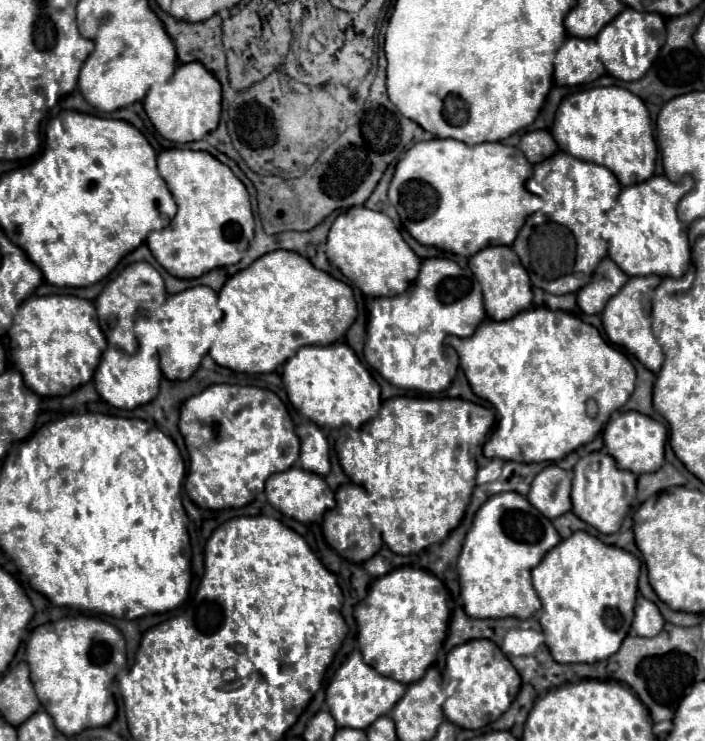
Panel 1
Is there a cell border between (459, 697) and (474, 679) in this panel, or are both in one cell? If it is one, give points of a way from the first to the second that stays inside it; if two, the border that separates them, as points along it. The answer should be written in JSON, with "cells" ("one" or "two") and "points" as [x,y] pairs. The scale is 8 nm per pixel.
{"cells":"one","points":[[470,680]]}

